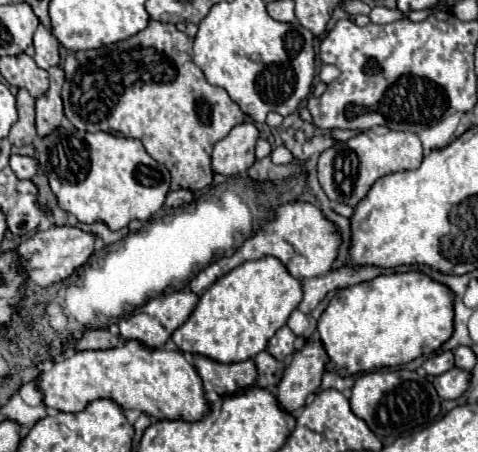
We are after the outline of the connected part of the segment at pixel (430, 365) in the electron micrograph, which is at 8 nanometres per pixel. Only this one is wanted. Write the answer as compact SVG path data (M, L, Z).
M444 351L440 355L434 355L430 359L424 361L424 371L428 375L442 375L446 371L450 371L454 367L454 353L452 351Z

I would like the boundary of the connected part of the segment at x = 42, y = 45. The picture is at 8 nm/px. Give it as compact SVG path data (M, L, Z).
M38 25L36 33L34 33L34 49L36 49L34 61L36 61L36 65L42 69L50 69L50 67L58 65L58 61L60 61L58 47L60 47L60 43L54 39L54 35L44 25Z

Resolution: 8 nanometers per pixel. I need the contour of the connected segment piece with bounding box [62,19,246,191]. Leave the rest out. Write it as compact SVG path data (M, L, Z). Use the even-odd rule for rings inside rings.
M148 21L148 27L144 31L140 31L138 35L126 39L126 41L118 41L112 43L108 47L100 47L100 49L90 49L90 51L78 51L78 53L70 53L66 57L64 63L64 71L66 71L66 81L62 87L62 101L64 101L64 115L68 117L68 121L80 129L80 131L120 131L124 137L132 137L132 139L140 139L144 149L148 151L150 157L154 157L158 163L162 163L168 171L170 171L170 189L190 189L190 191L200 191L204 187L208 187L212 183L212 167L210 167L210 155L212 155L212 147L230 133L230 129L242 121L246 121L246 115L242 115L240 107L226 95L226 91L222 91L220 87L214 87L206 81L204 73L194 65L192 61L192 39L186 33L180 33L174 25L170 23L160 23L160 21Z

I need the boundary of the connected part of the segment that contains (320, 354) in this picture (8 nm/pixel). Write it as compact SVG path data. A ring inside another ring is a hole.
M318 339L306 341L306 345L292 355L276 391L278 403L288 413L296 413L304 407L308 395L318 391L328 361L328 353Z

